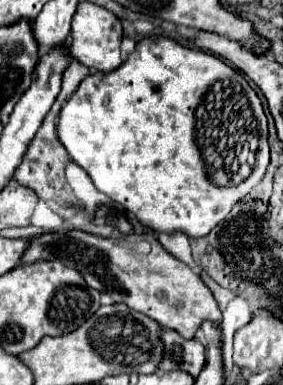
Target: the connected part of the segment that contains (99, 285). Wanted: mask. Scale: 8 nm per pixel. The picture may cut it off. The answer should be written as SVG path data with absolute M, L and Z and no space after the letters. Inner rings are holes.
M63 231L43 233L27 239L27 251L21 263L57 259L63 265L71 265L83 273L83 279L93 289L109 293L115 303L127 303L129 309L145 313L155 319L161 327L179 331L185 339L191 339L205 319L221 321L221 311L213 299L209 287L191 271L189 265L179 261L153 235L133 233L127 237L97 237L87 231Z

